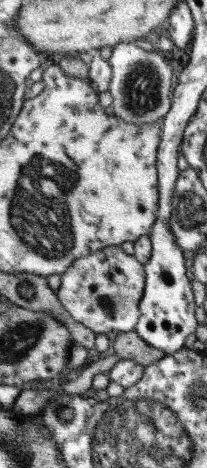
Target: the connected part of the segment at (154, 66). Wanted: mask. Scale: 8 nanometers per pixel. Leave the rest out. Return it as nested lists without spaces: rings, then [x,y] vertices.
[[[121,42],[114,46],[110,58],[106,61],[112,70],[107,92],[112,97],[110,109],[115,118],[128,124],[146,124],[156,121],[170,108],[172,85],[178,60],[165,49],[159,52],[146,52],[134,42]]]

